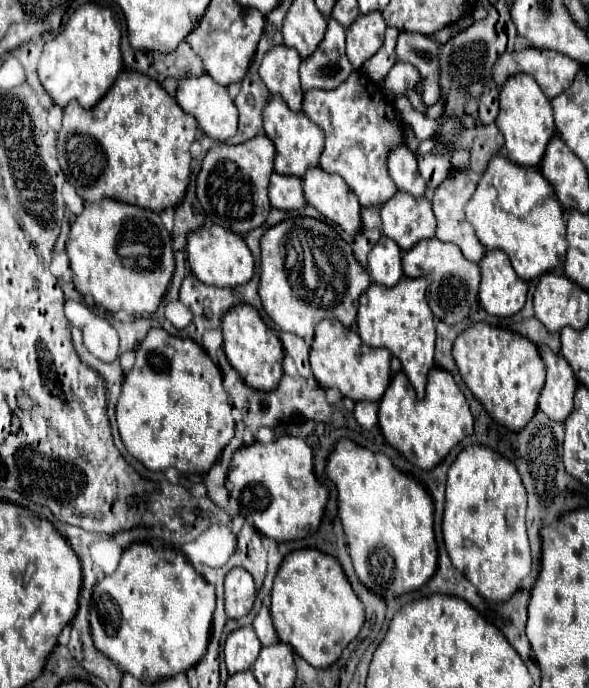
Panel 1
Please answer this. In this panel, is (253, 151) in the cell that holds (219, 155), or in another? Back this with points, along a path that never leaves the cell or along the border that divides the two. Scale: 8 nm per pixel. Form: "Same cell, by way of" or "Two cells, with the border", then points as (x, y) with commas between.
Same cell, by way of (237, 153)

